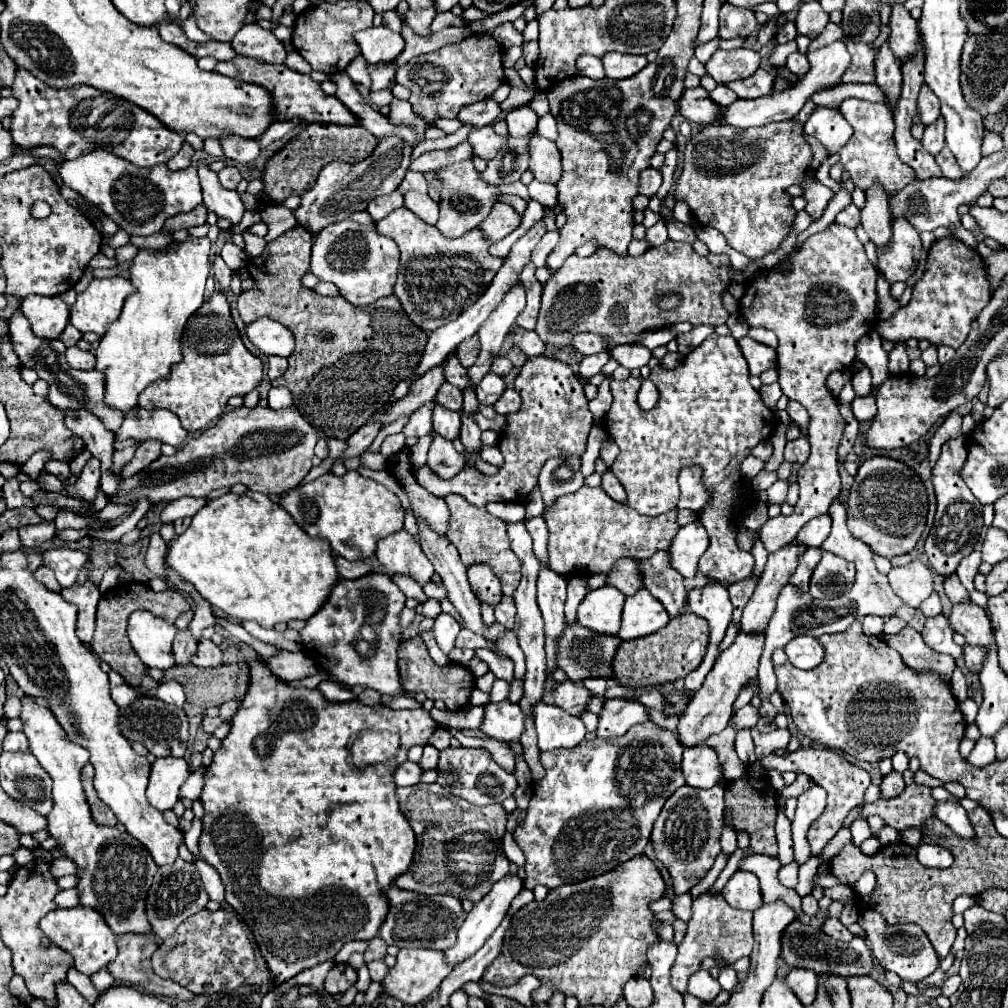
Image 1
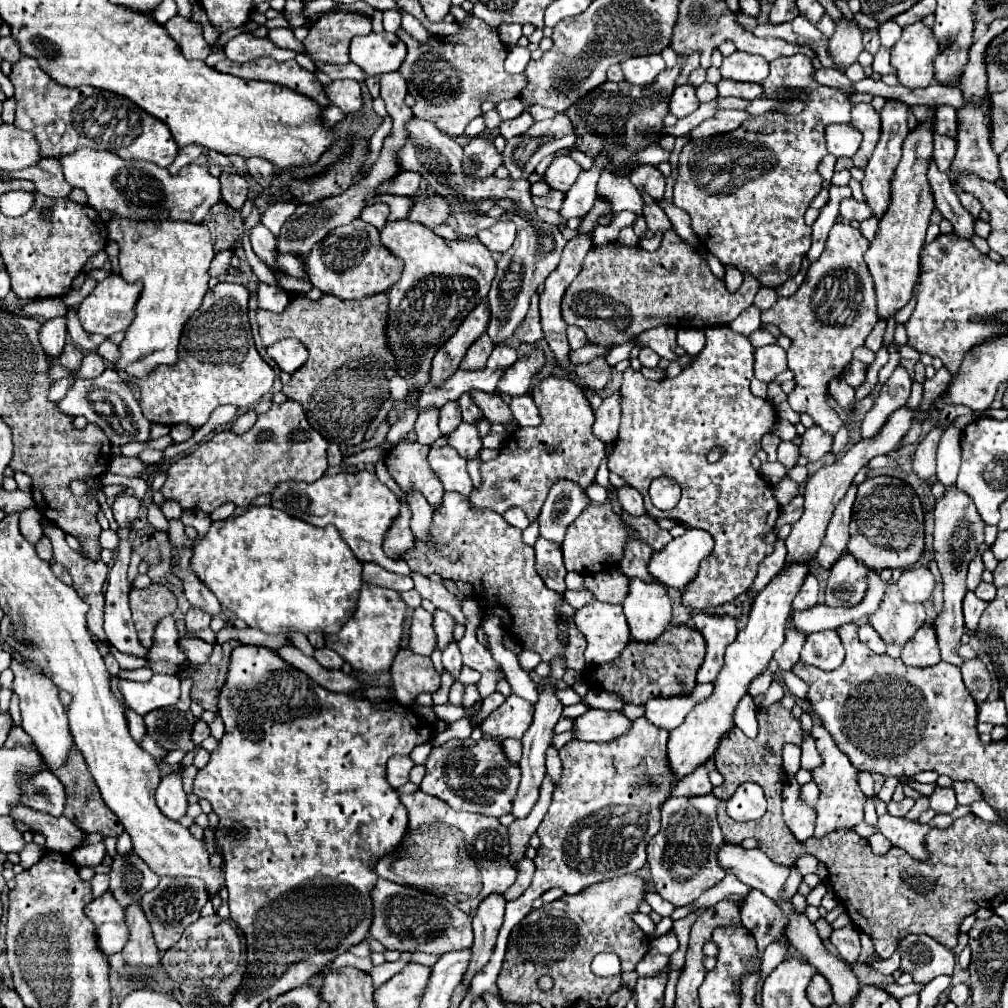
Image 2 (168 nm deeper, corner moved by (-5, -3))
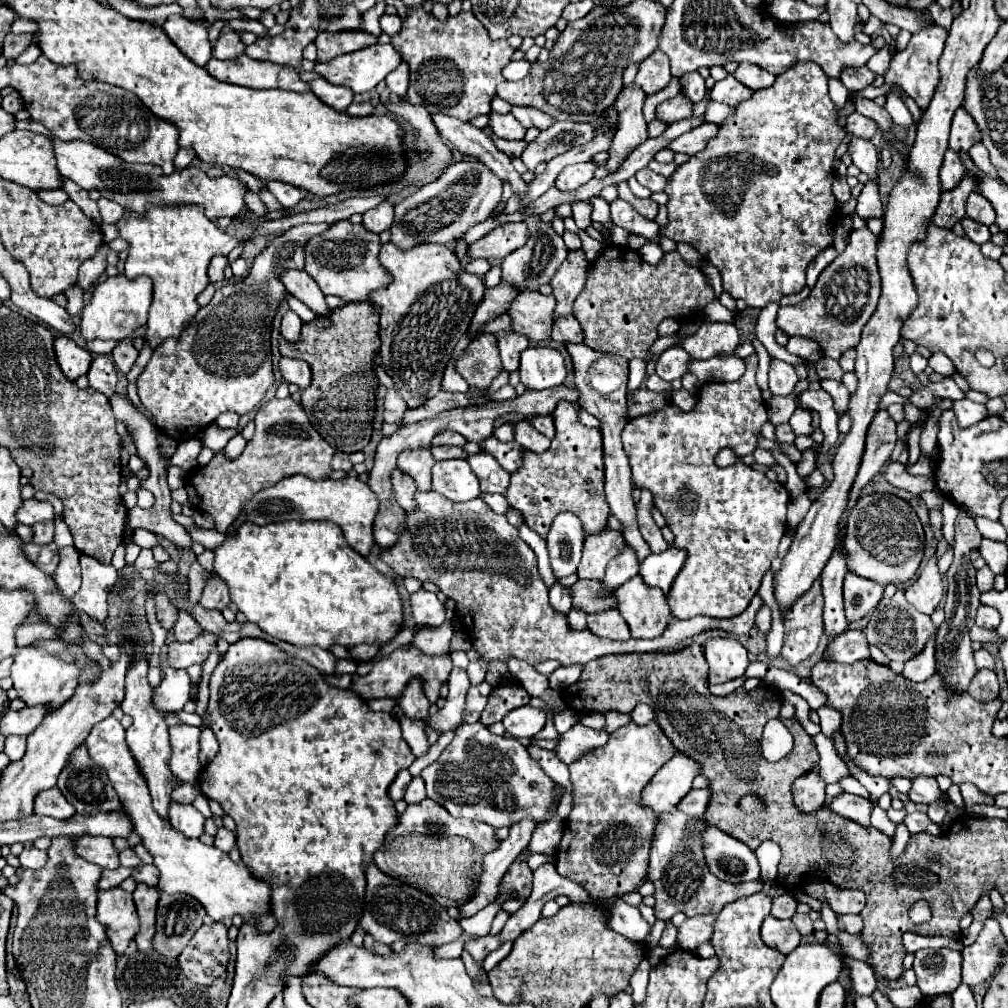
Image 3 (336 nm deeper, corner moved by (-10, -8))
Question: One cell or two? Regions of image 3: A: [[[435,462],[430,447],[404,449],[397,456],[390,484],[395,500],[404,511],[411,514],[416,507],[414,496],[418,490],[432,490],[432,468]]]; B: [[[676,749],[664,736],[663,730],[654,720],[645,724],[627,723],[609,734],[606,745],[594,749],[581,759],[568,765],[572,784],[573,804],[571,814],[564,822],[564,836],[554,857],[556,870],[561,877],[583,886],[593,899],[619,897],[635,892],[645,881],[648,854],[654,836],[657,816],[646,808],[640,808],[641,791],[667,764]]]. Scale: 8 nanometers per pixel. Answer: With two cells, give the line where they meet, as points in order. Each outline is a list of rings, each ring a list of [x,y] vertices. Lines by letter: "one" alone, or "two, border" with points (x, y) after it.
A: two, border (395, 466), (403, 470), (411, 478), (417, 490)
B: one

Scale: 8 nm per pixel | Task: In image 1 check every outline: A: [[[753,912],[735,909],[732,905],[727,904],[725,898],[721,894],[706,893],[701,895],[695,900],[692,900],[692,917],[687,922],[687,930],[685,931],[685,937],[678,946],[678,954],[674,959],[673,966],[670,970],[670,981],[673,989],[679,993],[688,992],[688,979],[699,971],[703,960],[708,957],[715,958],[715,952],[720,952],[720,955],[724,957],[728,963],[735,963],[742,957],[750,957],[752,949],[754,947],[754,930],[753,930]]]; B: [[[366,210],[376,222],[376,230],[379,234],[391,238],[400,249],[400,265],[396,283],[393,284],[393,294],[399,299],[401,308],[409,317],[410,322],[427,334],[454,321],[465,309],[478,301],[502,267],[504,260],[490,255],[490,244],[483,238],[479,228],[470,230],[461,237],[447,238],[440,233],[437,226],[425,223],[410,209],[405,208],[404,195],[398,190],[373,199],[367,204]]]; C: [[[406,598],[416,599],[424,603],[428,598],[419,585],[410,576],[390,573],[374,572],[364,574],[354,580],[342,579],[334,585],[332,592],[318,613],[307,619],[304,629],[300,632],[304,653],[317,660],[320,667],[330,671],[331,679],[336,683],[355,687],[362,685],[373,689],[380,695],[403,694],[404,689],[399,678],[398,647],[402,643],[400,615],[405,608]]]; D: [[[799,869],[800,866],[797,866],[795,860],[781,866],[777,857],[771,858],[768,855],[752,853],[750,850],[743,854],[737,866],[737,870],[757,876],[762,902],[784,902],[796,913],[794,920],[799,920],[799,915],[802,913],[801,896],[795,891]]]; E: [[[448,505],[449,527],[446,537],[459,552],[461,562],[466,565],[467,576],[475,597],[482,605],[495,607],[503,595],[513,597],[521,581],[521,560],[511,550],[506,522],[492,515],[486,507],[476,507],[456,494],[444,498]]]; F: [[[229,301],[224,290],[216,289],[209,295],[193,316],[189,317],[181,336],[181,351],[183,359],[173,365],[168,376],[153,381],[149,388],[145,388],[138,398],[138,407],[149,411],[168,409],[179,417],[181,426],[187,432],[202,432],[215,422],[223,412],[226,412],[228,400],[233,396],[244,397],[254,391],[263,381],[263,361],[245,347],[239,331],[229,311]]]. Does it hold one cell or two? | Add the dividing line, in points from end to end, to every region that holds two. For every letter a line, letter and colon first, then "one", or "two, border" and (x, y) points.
A: one
B: two, border (403, 206), (395, 208), (376, 222)
C: two, border (388, 574), (398, 586), (406, 597)
D: two, border (781, 866), (777, 872), (778, 880), (785, 886), (794, 888)
E: two, border (467, 568), (471, 564), (485, 563), (498, 579), (502, 595)
F: one

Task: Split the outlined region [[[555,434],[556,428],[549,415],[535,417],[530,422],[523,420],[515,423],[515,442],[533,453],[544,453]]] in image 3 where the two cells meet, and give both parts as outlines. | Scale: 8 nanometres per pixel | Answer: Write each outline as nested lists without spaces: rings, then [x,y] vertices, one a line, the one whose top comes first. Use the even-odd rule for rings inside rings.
[[[549,415],[535,417],[530,421],[530,424],[549,440],[555,437],[556,428],[553,419]]]
[[[523,420],[515,423],[515,442],[523,446],[524,450],[533,453],[544,453],[550,447],[551,440],[546,438],[529,421]]]

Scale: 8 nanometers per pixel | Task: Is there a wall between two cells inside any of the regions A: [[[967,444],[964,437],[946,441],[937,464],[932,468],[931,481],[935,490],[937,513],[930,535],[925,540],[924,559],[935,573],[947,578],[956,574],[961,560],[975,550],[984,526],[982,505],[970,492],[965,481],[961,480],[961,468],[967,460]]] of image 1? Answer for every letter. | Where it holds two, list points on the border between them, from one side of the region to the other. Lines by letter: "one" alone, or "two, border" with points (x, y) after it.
A: one

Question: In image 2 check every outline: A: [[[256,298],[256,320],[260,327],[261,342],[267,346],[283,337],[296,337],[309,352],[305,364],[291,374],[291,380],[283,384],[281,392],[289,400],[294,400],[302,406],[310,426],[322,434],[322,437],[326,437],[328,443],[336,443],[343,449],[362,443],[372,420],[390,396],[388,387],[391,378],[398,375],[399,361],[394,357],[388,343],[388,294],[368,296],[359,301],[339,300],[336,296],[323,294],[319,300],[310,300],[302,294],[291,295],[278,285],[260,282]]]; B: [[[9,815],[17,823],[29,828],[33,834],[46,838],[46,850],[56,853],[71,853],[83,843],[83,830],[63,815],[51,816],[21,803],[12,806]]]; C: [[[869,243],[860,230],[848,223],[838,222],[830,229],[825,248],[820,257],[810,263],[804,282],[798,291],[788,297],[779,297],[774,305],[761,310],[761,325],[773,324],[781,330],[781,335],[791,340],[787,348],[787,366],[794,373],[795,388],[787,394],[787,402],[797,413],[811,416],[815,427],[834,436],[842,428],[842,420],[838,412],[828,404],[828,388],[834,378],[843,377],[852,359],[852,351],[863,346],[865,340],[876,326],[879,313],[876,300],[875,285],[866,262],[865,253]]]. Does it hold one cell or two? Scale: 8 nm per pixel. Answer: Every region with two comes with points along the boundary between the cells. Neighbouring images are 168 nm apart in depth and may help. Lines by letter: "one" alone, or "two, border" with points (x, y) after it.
A: two, border (290, 294), (289, 300), (279, 312), (271, 311), (267, 308), (258, 309)
B: one
C: one

